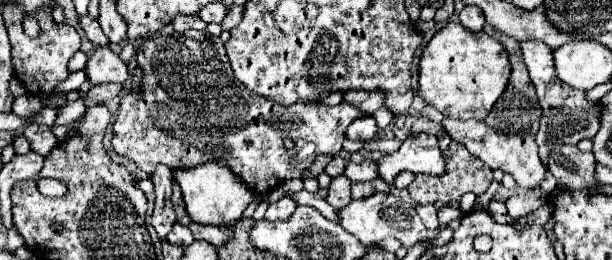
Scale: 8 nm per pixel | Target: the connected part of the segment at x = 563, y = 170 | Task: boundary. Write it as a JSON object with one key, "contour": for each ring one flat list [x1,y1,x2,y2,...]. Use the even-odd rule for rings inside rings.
{"contour":[[574,145,552,149,548,171,556,177,558,185,570,191,590,189,596,185,596,159,592,153,582,153]]}

